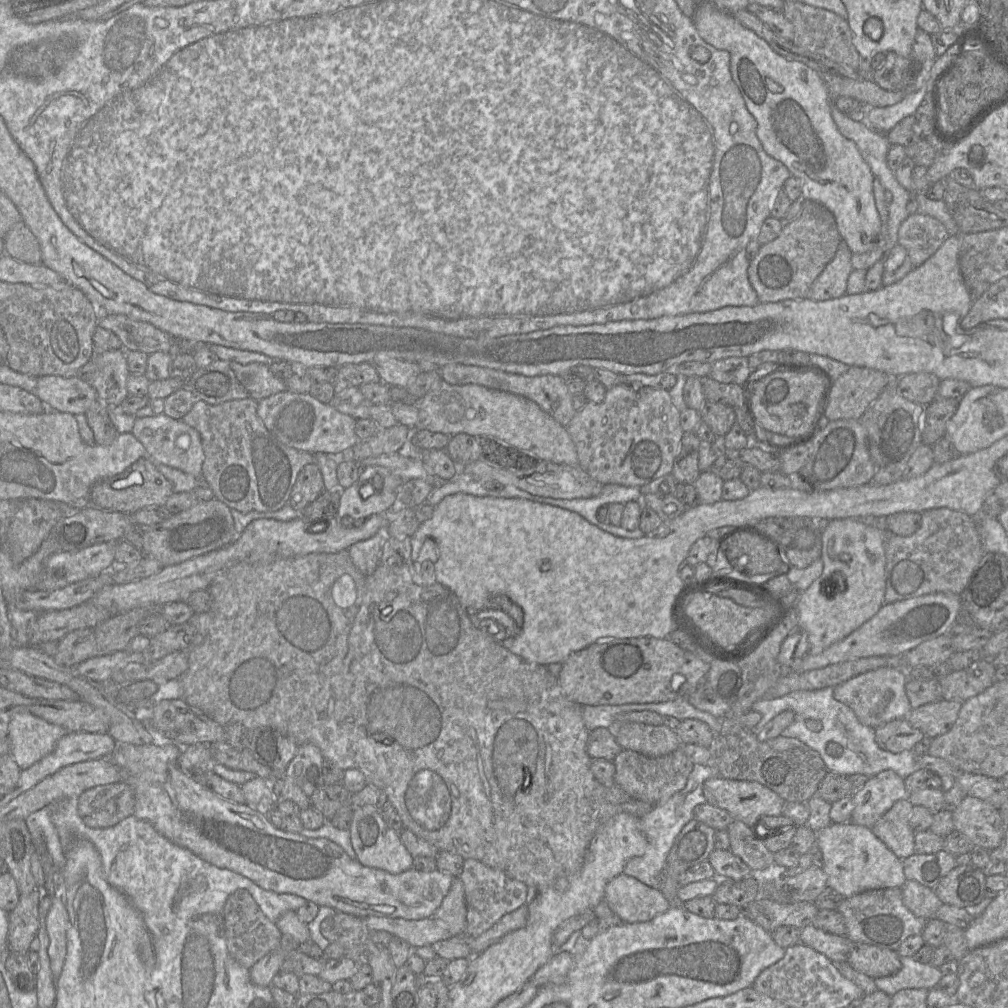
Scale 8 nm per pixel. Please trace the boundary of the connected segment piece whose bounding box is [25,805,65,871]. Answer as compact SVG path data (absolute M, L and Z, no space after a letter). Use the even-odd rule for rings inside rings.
M47 805L27 816L25 822L32 840L36 840L36 838L39 838L39 834L42 834L53 865L59 871L65 865L65 855L59 834L50 819L51 810L51 805Z

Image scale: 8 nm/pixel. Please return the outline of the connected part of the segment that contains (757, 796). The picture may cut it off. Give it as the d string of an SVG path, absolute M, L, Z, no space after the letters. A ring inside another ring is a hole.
M718 775L703 784L706 803L726 810L734 820L754 827L760 817L782 815L786 801L755 781L729 780Z

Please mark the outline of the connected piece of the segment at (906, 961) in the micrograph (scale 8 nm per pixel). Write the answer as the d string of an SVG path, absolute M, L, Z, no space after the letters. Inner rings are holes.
M901 956L901 969L890 976L875 978L877 988L889 996L903 989L932 989L937 987L943 974L932 964L917 962L913 957Z

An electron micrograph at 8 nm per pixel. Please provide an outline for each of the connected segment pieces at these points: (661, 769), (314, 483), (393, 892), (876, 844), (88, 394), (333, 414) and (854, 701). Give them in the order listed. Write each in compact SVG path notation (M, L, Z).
M681 747L668 755L656 758L622 749L612 762L615 766L614 784L631 799L652 805L663 805L675 793L682 790L694 768L694 763L686 756Z
M312 462L299 472L288 503L296 511L302 512L323 490L322 473L318 465Z
M118 744L110 758L122 771L122 779L135 792L133 815L149 822L167 839L190 850L206 862L241 874L265 890L295 894L319 906L332 907L360 918L388 916L407 920L424 919L434 915L447 895L454 880L447 872L438 869L422 872L410 868L399 874L391 874L362 865L356 858L351 858L341 846L327 838L306 837L301 833L276 828L267 814L246 803L234 803L215 794L196 779L194 772L190 774L182 770L177 763L180 752L181 749L172 745Z
M851 821L831 823L816 832L816 846L823 854L827 885L845 898L869 890L902 888L907 879L903 860L897 857L872 831Z
M48 375L37 378L34 394L48 409L70 413L85 414L98 400L93 386L76 375Z
M289 390L276 393L258 401L257 414L274 437L297 450L342 456L359 442L355 433L356 419L320 402L310 393Z
M893 666L880 667L835 686L833 697L850 707L862 724L875 729L894 719L907 717L912 709L906 693L907 681L906 669Z

